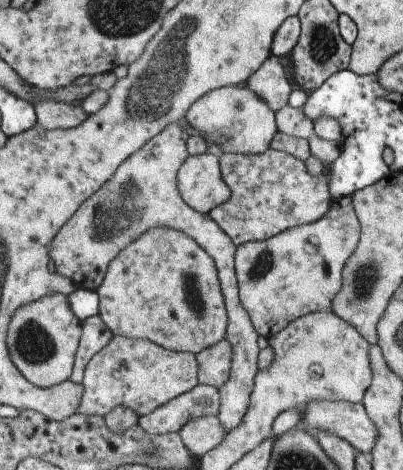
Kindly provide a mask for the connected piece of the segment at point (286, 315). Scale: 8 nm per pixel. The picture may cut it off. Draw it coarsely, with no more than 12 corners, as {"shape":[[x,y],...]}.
{"shape":[[350,197],[237,247],[258,337],[328,312],[361,225]]}

